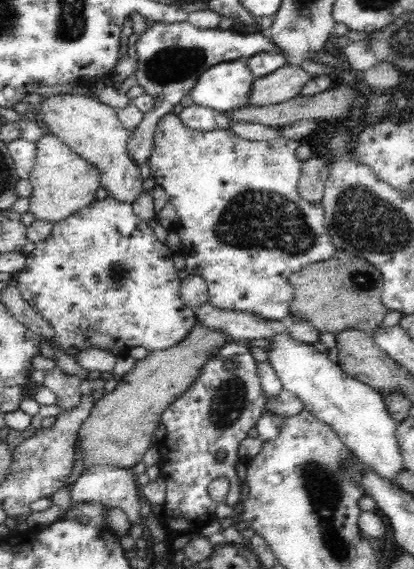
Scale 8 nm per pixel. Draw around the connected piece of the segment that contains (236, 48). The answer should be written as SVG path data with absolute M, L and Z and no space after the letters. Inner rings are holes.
M187 20L183 23L166 24L155 21L138 37L135 44L138 60L135 62L136 85L152 96L153 108L144 113L144 119L132 132L128 132L128 154L132 162L144 164L150 158L153 140L160 120L179 109L180 100L195 88L196 82L208 68L220 63L232 63L251 59L256 55L280 55L283 50L272 42L265 32L238 32L237 29L200 29Z

